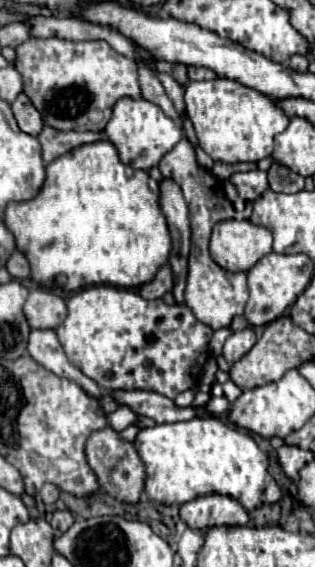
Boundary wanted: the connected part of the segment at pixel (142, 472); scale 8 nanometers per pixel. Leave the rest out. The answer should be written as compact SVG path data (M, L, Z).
M104 427L104 429L94 431L88 437L84 453L86 453L86 461L88 461L90 469L94 471L98 485L104 493L108 493L116 501L122 501L128 505L136 505L140 501L140 495L144 491L144 481L146 481L146 469L144 469L142 459L138 457L134 443L120 439L120 433L114 431L112 427Z

